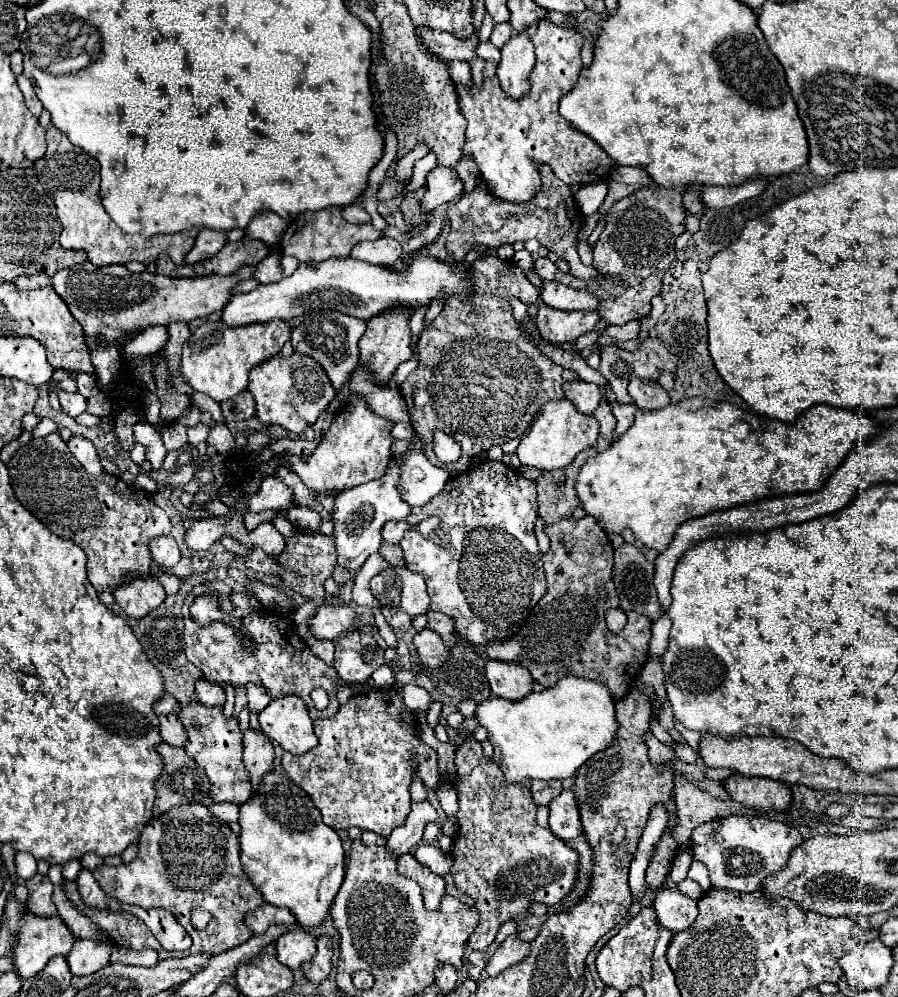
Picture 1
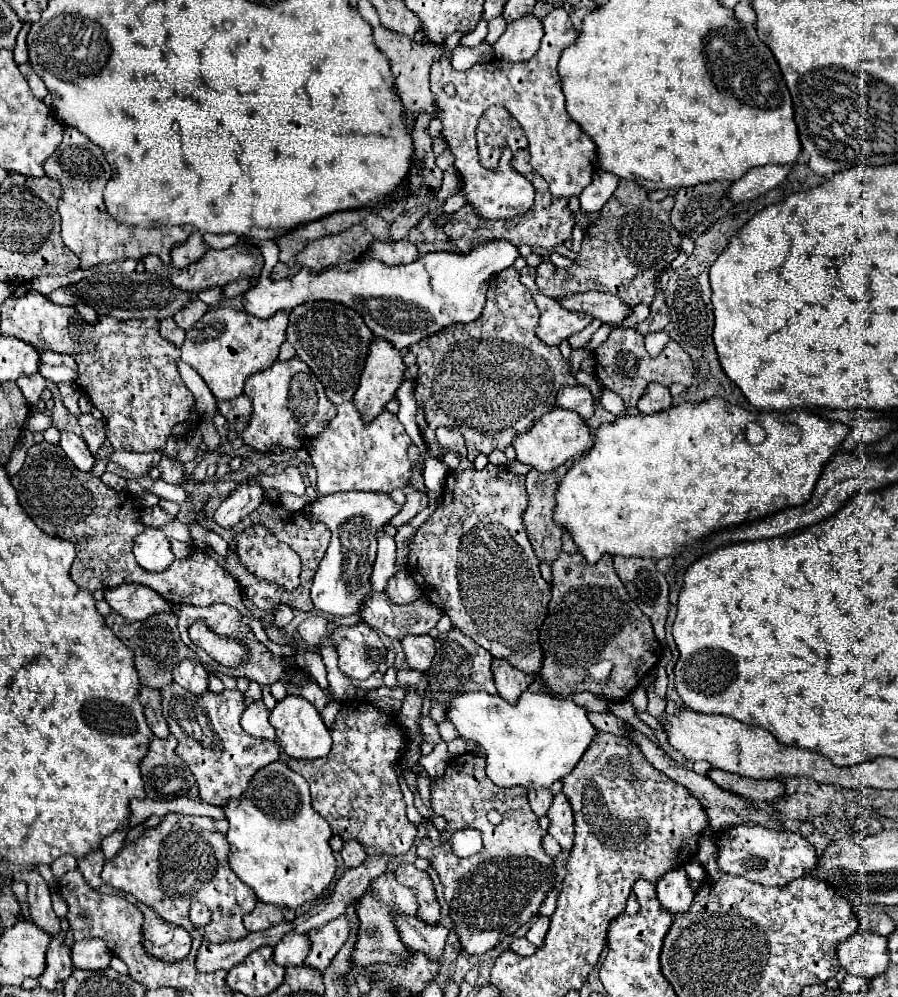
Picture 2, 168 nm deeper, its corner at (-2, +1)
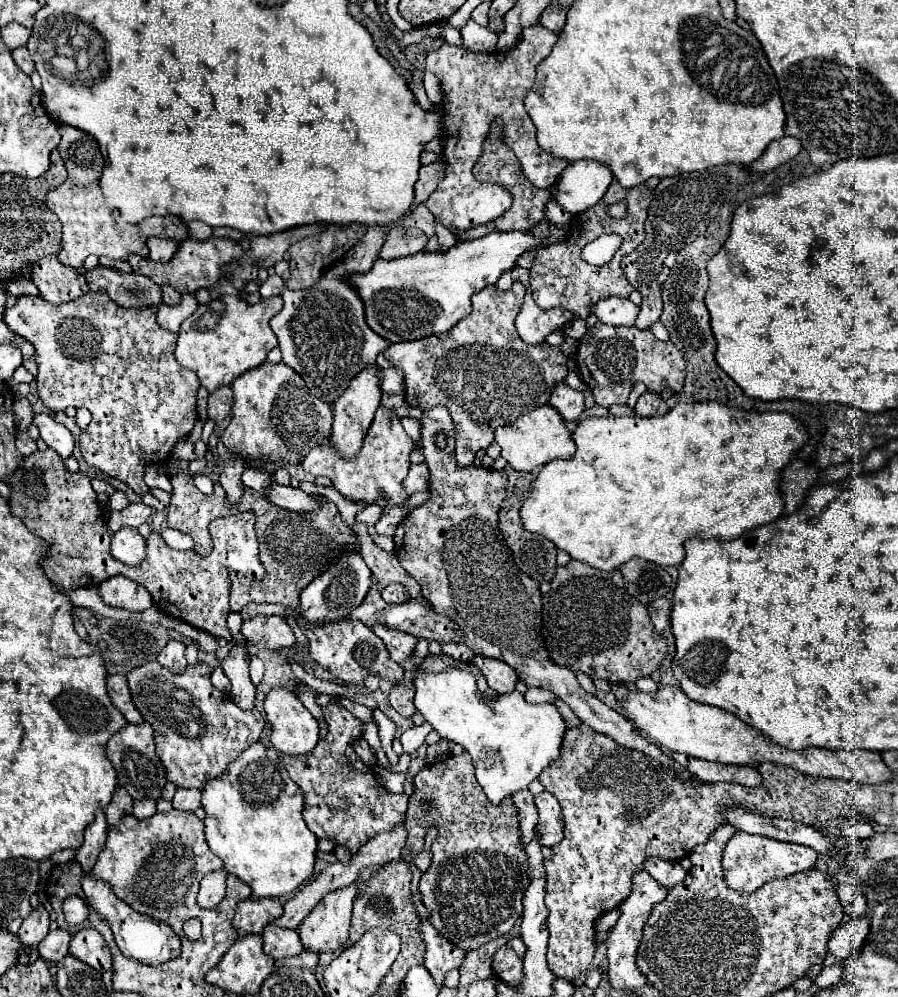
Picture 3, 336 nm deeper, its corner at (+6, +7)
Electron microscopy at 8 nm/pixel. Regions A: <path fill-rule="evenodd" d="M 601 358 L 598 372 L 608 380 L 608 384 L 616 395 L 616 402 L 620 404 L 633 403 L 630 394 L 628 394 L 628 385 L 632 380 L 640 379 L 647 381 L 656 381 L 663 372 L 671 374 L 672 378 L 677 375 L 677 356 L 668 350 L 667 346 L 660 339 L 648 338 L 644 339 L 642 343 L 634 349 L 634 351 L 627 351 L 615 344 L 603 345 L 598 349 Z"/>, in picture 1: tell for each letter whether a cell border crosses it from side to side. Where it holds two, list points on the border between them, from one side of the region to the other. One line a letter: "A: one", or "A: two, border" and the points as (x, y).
A: one

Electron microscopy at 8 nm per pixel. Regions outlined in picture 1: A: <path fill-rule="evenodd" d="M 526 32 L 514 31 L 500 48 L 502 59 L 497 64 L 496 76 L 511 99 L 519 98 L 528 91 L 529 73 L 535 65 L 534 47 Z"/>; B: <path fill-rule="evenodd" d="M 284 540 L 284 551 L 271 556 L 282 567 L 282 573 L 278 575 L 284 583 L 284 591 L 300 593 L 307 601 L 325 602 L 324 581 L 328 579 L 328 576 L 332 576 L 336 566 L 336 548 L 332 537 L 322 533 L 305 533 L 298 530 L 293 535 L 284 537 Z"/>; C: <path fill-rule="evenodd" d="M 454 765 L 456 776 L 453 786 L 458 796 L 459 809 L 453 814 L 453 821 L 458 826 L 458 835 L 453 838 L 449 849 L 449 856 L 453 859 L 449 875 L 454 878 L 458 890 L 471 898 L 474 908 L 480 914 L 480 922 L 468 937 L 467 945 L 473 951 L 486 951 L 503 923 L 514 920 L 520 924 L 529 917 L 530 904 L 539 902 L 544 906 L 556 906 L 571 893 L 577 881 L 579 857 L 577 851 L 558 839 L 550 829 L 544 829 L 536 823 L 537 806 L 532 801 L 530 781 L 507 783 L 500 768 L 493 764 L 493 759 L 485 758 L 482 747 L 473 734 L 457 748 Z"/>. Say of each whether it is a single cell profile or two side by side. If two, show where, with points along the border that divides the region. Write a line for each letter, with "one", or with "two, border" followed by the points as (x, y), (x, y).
A: one
B: one
C: one

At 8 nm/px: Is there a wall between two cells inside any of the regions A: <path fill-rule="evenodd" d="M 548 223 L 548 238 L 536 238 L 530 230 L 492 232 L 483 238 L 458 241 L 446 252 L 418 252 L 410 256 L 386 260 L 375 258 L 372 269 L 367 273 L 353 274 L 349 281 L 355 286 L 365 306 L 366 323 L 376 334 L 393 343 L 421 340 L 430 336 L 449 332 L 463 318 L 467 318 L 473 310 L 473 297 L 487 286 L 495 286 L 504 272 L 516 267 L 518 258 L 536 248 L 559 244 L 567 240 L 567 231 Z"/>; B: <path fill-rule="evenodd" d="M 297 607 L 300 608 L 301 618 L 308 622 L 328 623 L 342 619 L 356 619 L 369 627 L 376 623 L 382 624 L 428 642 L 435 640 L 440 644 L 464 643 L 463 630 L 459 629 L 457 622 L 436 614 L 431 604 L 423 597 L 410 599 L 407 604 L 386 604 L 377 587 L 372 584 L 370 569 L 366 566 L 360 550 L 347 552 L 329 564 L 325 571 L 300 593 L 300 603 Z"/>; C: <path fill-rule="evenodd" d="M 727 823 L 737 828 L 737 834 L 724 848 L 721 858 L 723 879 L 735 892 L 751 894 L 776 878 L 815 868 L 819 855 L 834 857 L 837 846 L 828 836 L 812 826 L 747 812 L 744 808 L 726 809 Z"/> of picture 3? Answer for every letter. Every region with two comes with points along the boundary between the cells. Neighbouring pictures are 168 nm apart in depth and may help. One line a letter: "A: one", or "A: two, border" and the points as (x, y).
A: one
B: two, border (373, 585), (361, 602), (346, 616), (347, 618)
C: two, border (737, 831), (741, 830), (781, 841), (800, 843), (811, 847), (818, 855)

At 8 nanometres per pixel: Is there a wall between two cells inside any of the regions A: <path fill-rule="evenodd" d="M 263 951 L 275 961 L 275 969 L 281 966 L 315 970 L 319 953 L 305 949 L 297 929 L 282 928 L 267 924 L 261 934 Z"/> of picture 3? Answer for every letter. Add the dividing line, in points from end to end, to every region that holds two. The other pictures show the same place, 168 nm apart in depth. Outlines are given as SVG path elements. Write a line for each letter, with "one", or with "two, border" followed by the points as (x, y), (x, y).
A: two, border (304, 949), (294, 955), (275, 961)

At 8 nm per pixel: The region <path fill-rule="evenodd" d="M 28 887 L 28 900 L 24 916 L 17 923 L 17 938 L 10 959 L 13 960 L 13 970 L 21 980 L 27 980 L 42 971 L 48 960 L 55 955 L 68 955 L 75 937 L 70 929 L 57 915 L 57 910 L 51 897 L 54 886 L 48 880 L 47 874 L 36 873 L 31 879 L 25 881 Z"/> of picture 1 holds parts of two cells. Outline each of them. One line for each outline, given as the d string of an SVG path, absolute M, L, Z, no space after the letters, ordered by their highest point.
M36 873L31 879L25 881L28 887L28 900L26 911L37 917L51 917L57 914L51 897L54 886L48 880L47 874Z
M25 911L24 916L17 923L17 938L14 941L13 950L10 951L13 970L21 980L27 980L42 971L51 957L68 955L74 940L74 935L57 914L51 917L37 917Z

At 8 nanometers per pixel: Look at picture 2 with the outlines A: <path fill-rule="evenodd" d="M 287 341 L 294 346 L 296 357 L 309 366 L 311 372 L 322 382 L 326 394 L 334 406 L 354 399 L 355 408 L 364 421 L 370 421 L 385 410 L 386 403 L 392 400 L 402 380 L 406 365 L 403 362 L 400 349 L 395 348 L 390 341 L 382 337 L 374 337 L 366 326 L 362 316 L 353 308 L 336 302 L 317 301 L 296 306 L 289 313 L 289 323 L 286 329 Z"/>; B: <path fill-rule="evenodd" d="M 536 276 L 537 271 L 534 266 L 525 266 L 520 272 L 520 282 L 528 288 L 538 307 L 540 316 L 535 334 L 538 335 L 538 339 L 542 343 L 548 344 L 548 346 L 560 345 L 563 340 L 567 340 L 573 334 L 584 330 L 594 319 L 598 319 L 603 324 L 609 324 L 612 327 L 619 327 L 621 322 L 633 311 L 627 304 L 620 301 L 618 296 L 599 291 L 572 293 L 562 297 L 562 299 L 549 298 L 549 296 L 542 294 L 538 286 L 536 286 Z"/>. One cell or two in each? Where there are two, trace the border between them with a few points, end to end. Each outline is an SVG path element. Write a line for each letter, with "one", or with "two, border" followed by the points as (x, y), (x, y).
A: two, border (374, 337), (369, 342), (367, 355), (353, 393), (353, 398)
B: two, border (557, 299), (566, 309), (589, 313), (594, 318)

